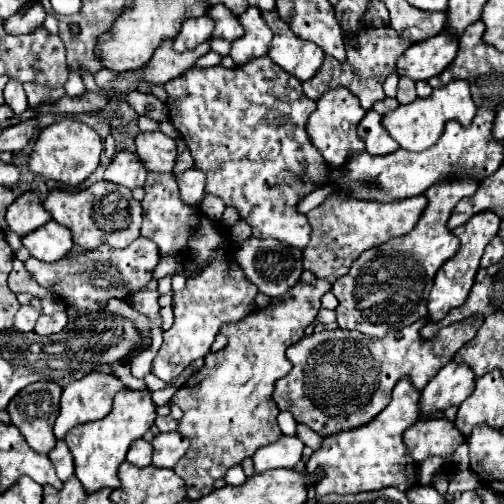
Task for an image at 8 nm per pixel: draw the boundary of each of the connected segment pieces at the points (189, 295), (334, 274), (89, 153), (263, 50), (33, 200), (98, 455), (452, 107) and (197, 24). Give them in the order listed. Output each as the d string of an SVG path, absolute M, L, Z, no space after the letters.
M148 172L144 190L146 196L142 200L142 234L156 242L160 258L184 254L184 262L198 268L198 274L186 280L186 288L174 294L174 324L164 332L162 348L152 362L152 374L170 382L172 378L180 376L190 362L204 358L210 352L210 346L222 324L240 320L258 310L254 302L258 290L256 284L244 276L244 270L236 262L236 254L230 248L230 236L218 228L218 224L210 220L198 206L190 206L180 200L180 190L174 174Z
M336 196L336 200L326 198L318 208L306 214L312 226L312 240L302 252L304 270L314 272L316 278L322 278L330 284L336 282L350 270L352 262L364 250L380 246L394 236L410 232L416 226L424 208L424 196L414 196L412 200L400 200L392 204L376 204L372 200L340 200L340 196Z
M64 118L60 122L54 122L46 128L42 128L40 136L36 138L34 150L30 154L30 170L42 178L64 182L72 188L76 188L80 182L84 182L100 164L102 154L102 138L84 122Z
M250 6L238 20L244 26L244 36L232 42L230 58L234 60L236 66L268 54L268 48L272 42L272 30L266 26L256 6Z
M24 192L6 210L6 222L10 230L16 232L18 236L34 232L36 228L44 226L48 220L52 220L52 216L48 216L40 198L34 192Z
M124 390L124 392L116 394L114 408L106 418L102 418L98 422L76 426L68 432L64 442L68 444L68 448L74 456L74 474L82 482L82 486L88 494L96 492L102 486L108 486L108 488L120 486L118 466L124 462L128 446L134 440L142 438L152 428L154 418L156 418L154 408L156 406L150 400L150 390L144 390L144 392Z
M456 80L456 82L448 82L440 90L434 90L428 98L416 98L412 104L398 106L394 112L388 112L386 116L382 116L382 126L400 144L400 148L422 152L440 138L440 132L444 132L444 124L448 120L456 120L464 128L468 128L476 116L476 110L478 108L472 102L468 84L464 84L464 80Z
M202 14L196 18L186 18L182 22L180 34L174 40L174 50L178 50L178 52L190 50L200 42L210 40L212 32L214 32L214 20L208 14Z

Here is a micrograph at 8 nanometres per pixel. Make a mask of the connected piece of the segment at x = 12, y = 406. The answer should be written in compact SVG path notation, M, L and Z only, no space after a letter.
M34 382L30 386L26 386L22 392L18 392L12 402L8 404L6 412L10 414L10 420L12 424L22 432L22 436L26 438L28 446L36 452L42 452L42 454L48 454L54 444L56 444L56 438L54 438L54 432L52 432L52 424L58 416L58 402L60 402L60 394L62 394L62 388L54 382Z

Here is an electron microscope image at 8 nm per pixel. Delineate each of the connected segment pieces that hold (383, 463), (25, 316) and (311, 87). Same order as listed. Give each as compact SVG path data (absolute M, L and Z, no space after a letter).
M404 378L394 386L390 404L368 424L360 428L352 428L346 432L332 434L322 440L322 446L310 456L306 462L308 472L322 472L322 478L316 482L316 494L358 494L366 490L380 490L380 488L400 488L406 492L414 486L416 474L412 468L412 460L408 460L408 450L402 444L402 434L408 426L418 420L418 398L420 392L412 388L410 380Z
M22 306L14 318L14 326L20 330L20 332L30 332L36 324L36 318L40 316L40 312L34 308L34 306Z
M382 26L382 28L364 28L356 36L344 36L344 46L346 46L346 60L340 62L332 56L324 56L320 70L310 80L302 82L304 94L312 100L318 100L324 92L344 86L354 96L358 96L362 108L370 110L374 102L386 98L382 84L394 72L396 56L400 56L400 52L404 52L408 46L412 46L412 40L406 40L396 30Z

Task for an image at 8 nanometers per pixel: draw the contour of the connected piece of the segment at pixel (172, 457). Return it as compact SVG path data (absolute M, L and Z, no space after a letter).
M178 432L158 434L154 436L152 446L154 446L152 464L158 468L174 468L188 450L188 438L180 436Z

